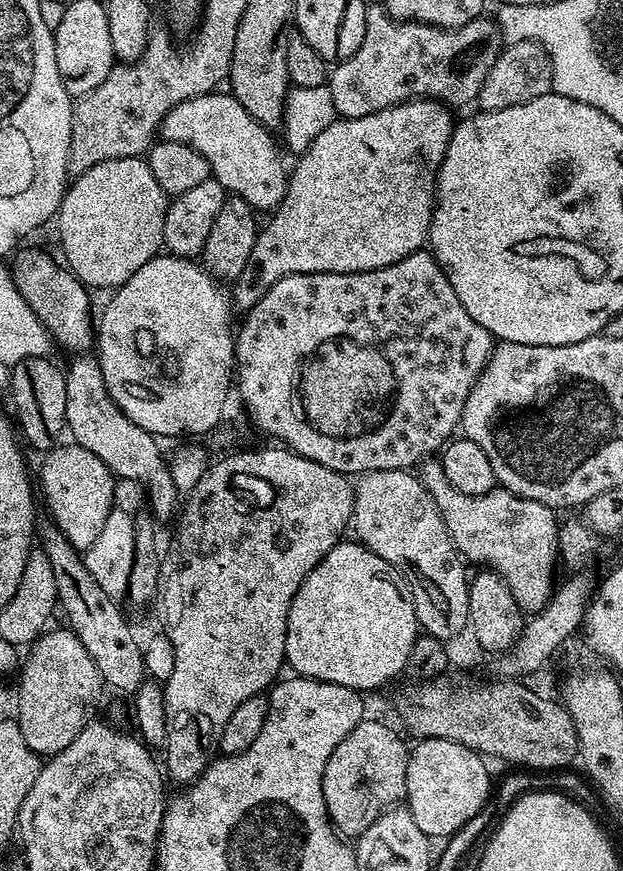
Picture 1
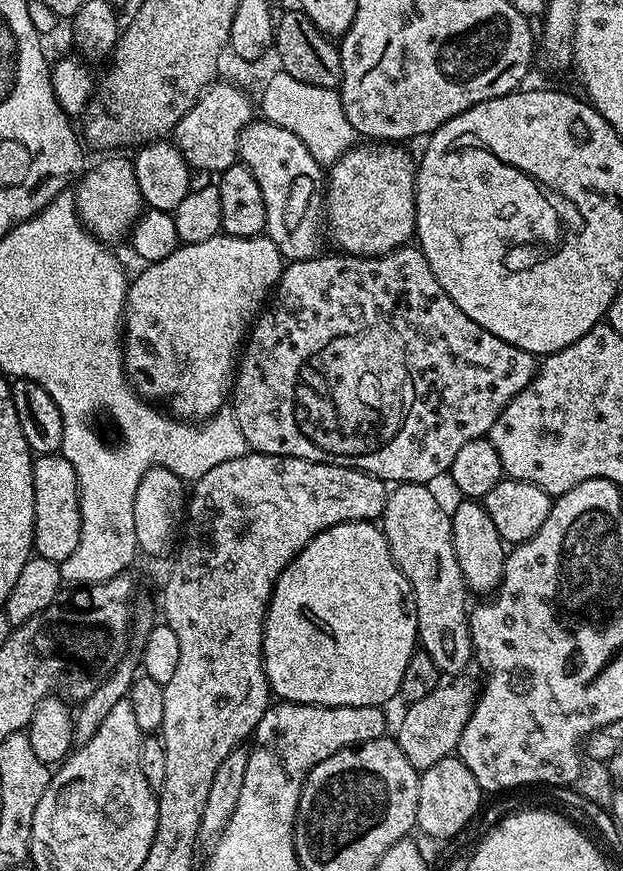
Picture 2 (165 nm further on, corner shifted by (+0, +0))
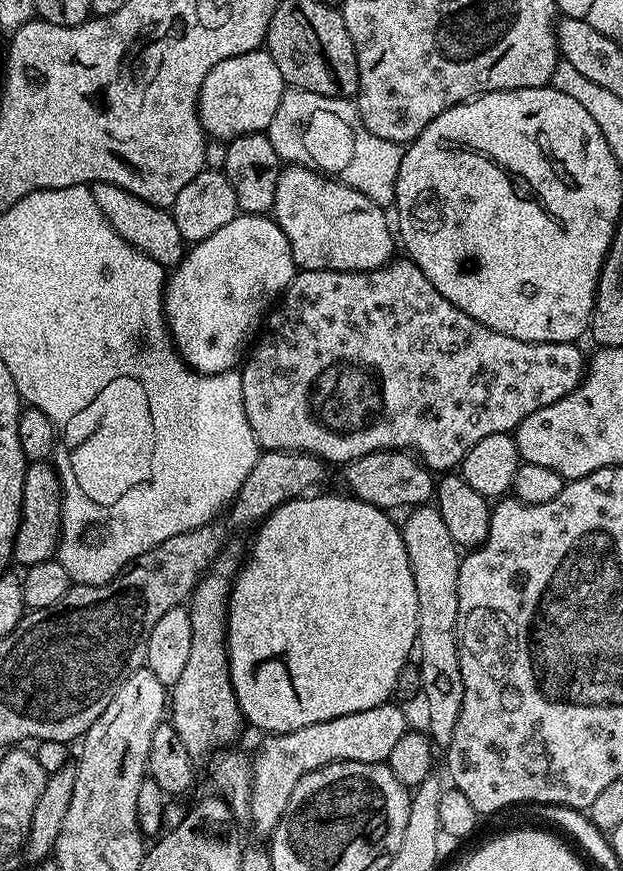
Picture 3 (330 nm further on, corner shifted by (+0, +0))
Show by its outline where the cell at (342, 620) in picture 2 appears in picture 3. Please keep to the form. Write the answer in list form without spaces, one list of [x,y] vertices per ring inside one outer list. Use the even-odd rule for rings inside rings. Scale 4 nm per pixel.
[[[305,494],[296,497],[294,500],[288,500],[286,503],[278,506],[266,517],[259,521],[258,527],[255,529],[256,541],[252,544],[252,549],[248,552],[248,561],[239,565],[238,571],[232,582],[232,593],[228,595],[228,673],[232,679],[234,686],[234,694],[238,698],[238,706],[240,707],[240,715],[245,721],[248,720],[256,728],[261,728],[261,733],[275,734],[277,732],[293,732],[294,730],[302,730],[302,726],[314,726],[314,722],[326,722],[330,718],[342,718],[346,714],[354,714],[358,710],[370,710],[379,704],[389,703],[393,699],[396,691],[396,683],[398,682],[398,674],[402,670],[402,666],[406,666],[410,662],[411,654],[417,647],[416,635],[418,634],[418,590],[414,590],[414,574],[410,570],[410,558],[406,554],[406,546],[404,545],[404,533],[401,525],[391,520],[389,513],[383,508],[376,508],[373,504],[367,504],[361,500],[357,500],[351,494],[343,494],[344,496],[316,496],[317,494]]]

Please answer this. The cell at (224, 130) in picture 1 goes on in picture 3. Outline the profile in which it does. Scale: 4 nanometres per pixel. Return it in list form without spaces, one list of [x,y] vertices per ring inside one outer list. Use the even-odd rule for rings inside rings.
[[[288,164],[281,167],[272,212],[277,226],[284,231],[290,242],[290,250],[297,269],[306,272],[314,270],[369,272],[375,268],[381,268],[393,259],[394,228],[390,223],[389,213],[387,216],[384,213],[387,211],[370,198],[366,198],[366,194],[341,184],[340,181],[317,172],[314,168],[306,168],[303,164]]]

